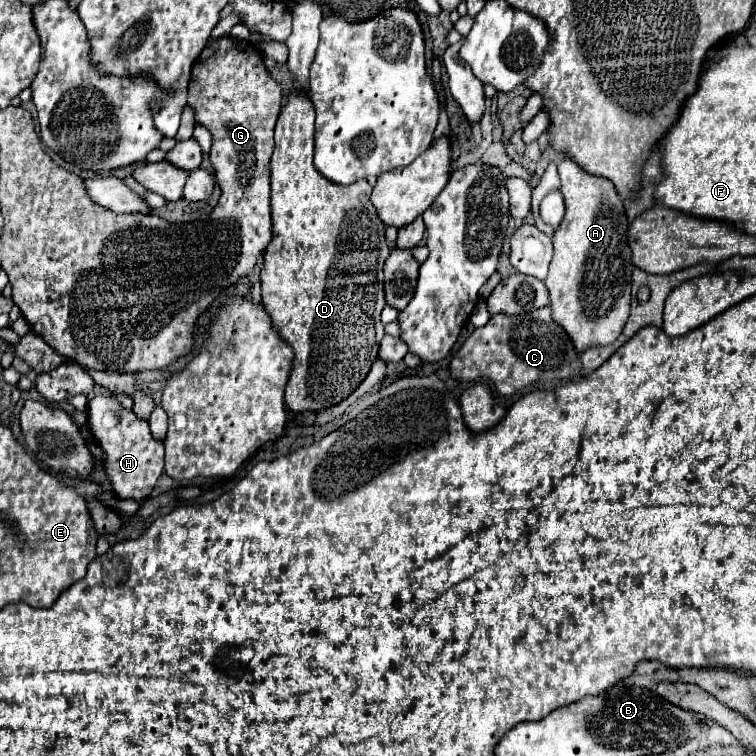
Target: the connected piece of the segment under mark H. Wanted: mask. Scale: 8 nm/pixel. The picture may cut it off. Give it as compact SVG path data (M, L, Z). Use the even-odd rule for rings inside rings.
M99 394L93 396L87 404L87 424L91 428L91 434L95 436L99 448L105 454L105 472L113 486L113 492L125 500L137 500L143 502L149 498L157 478L163 474L163 442L155 440L151 436L147 420L141 420L135 416L133 410L125 410L119 404L119 398L115 394Z

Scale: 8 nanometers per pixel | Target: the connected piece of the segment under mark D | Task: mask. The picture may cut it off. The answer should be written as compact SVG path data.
M293 90L275 126L275 152L271 158L273 238L263 250L261 268L263 306L271 314L283 340L291 344L295 352L293 370L285 388L285 406L291 412L321 412L345 400L369 374L377 360L379 342L385 336L381 324L381 310L385 308L383 264L391 254L385 240L385 226L371 206L371 186L367 180L341 186L317 172L313 166L313 122L315 112L309 96Z

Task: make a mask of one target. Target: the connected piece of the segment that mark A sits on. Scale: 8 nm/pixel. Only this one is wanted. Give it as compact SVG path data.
M571 158L559 164L561 194L565 198L565 216L559 230L553 232L553 260L549 264L549 274L545 286L549 290L549 306L555 322L569 334L575 350L581 354L591 346L607 346L615 342L629 318L631 302L631 248L627 246L627 216L623 210L623 200L619 198L615 186L607 178L597 178L579 170Z

